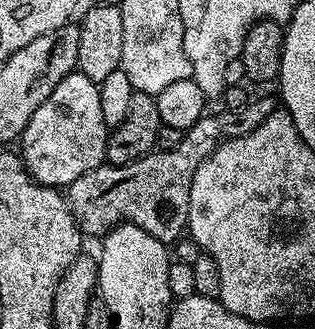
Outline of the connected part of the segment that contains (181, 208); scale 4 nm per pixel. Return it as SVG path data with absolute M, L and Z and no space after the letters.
M254 97L247 104L243 104L243 108L222 109L221 114L215 115L214 118L202 116L190 130L182 133L180 144L173 150L157 150L152 154L144 154L139 160L128 162L122 166L102 164L99 168L79 176L79 180L75 180L67 187L67 201L69 210L75 216L77 227L80 228L82 235L98 234L98 236L104 236L116 226L128 224L143 228L143 232L155 236L155 240L172 244L180 234L186 233L189 225L191 180L195 176L201 161L208 158L221 145L223 139L243 138L257 133L259 127L266 125L272 119L269 117L272 116L273 109L278 109L278 106L279 102L276 97Z

